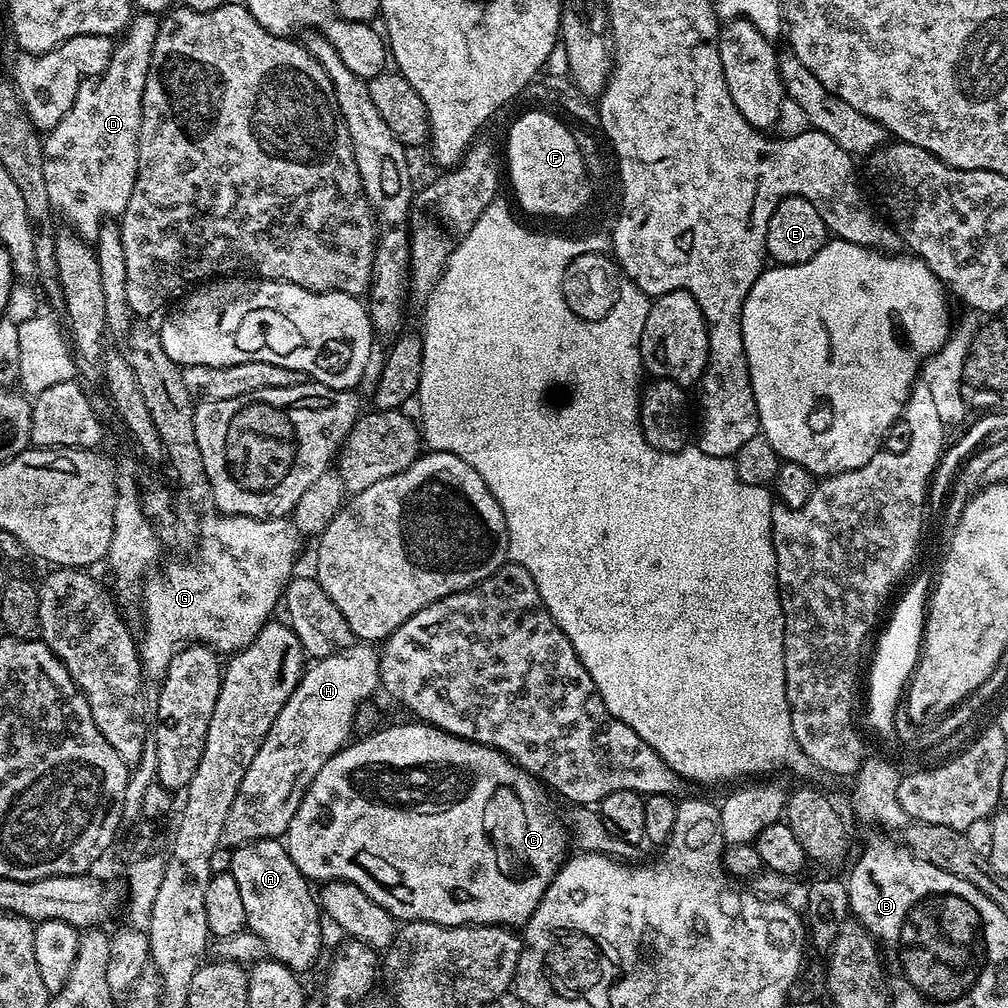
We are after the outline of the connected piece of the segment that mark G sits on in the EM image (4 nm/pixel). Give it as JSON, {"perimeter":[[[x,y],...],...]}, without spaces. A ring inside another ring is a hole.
{"perimeter":[[[215,514],[216,516],[205,515],[200,521],[200,543],[195,549],[194,555],[185,564],[172,564],[164,572],[161,580],[149,579],[143,585],[142,595],[144,594],[144,640],[139,641],[140,658],[142,667],[149,677],[163,677],[165,670],[170,666],[172,655],[185,646],[203,644],[220,654],[233,654],[247,647],[254,642],[256,635],[262,630],[264,625],[269,622],[272,611],[281,603],[288,581],[294,576],[292,567],[296,564],[296,555],[300,552],[301,534],[288,518],[273,518],[271,520],[255,520],[249,516],[230,516],[227,514]]]}

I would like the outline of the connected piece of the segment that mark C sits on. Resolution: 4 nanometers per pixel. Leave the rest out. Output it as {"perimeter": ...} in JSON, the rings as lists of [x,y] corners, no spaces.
{"perimeter":[[[411,722],[411,723],[412,723],[412,724],[392,724],[392,725],[390,725],[390,726],[389,726],[389,728],[384,728],[384,729],[382,729],[382,730],[381,730],[381,732],[376,732],[376,731],[373,731],[373,732],[372,732],[372,733],[371,733],[371,734],[368,734],[368,735],[372,735],[372,734],[373,734],[373,736],[368,736],[368,737],[366,737],[366,738],[365,738],[365,740],[360,740],[360,741],[358,741],[358,742],[357,742],[357,744],[355,744],[355,742],[352,742],[352,743],[349,743],[349,744],[348,744],[348,745],[347,745],[347,746],[345,746],[345,747],[343,747],[343,748],[341,748],[341,749],[340,749],[340,751],[339,751],[339,752],[335,752],[335,754],[334,754],[334,755],[333,755],[333,756],[331,756],[331,757],[330,757],[330,758],[329,758],[329,759],[328,759],[328,761],[327,761],[327,762],[325,762],[325,764],[324,764],[324,765],[323,765],[323,766],[322,766],[322,770],[319,770],[319,772],[318,772],[318,774],[317,774],[317,776],[316,776],[316,777],[315,777],[315,778],[314,778],[314,780],[313,780],[313,781],[312,781],[312,782],[310,782],[310,786],[309,786],[309,788],[308,788],[308,789],[307,789],[307,790],[306,790],[306,792],[305,792],[305,796],[304,796],[304,797],[303,797],[303,798],[302,798],[302,800],[301,800],[301,804],[300,804],[300,805],[299,805],[299,806],[298,806],[298,810],[297,810],[297,813],[296,813],[296,814],[294,814],[294,818],[293,818],[293,821],[292,821],[292,822],[290,822],[290,824],[289,824],[289,828],[288,828],[288,830],[287,830],[287,833],[286,833],[286,847],[287,847],[287,850],[288,850],[288,853],[289,853],[289,854],[290,854],[290,858],[291,858],[291,859],[292,859],[292,861],[293,861],[293,862],[294,862],[294,866],[298,866],[298,870],[299,870],[299,871],[300,871],[300,873],[302,873],[302,875],[304,875],[304,877],[305,877],[305,878],[306,878],[306,879],[308,879],[308,880],[309,880],[309,882],[317,882],[317,881],[316,881],[316,880],[320,880],[320,881],[319,881],[319,882],[327,882],[327,881],[329,881],[329,880],[345,880],[345,881],[346,881],[346,882],[350,882],[350,883],[351,883],[351,884],[353,884],[353,885],[354,885],[354,886],[358,886],[358,890],[362,890],[362,894],[366,894],[366,895],[367,895],[367,896],[368,896],[368,897],[369,897],[369,898],[371,898],[371,899],[372,899],[372,900],[373,900],[373,902],[374,902],[374,903],[376,903],[376,904],[377,904],[377,905],[378,905],[378,906],[382,906],[382,907],[383,907],[383,908],[384,908],[384,909],[386,909],[386,911],[388,911],[388,913],[389,913],[389,914],[391,914],[391,915],[392,915],[392,916],[395,916],[395,917],[396,917],[396,919],[397,919],[397,921],[400,921],[400,922],[407,922],[407,921],[410,921],[410,920],[429,920],[429,921],[430,921],[430,922],[434,922],[434,923],[435,923],[435,924],[441,924],[441,925],[442,925],[442,926],[462,926],[462,925],[463,925],[463,924],[499,924],[499,925],[501,925],[501,926],[523,926],[523,925],[525,925],[525,924],[527,924],[527,923],[528,923],[528,920],[529,920],[529,918],[531,918],[531,917],[532,917],[532,915],[533,915],[533,914],[534,914],[534,910],[535,910],[535,909],[536,909],[536,908],[537,908],[537,907],[538,907],[538,905],[539,905],[539,904],[540,904],[540,900],[541,900],[541,899],[542,899],[542,898],[543,898],[543,896],[544,896],[544,895],[545,895],[545,894],[546,894],[546,890],[547,890],[547,889],[548,889],[548,887],[549,887],[549,886],[550,886],[550,882],[551,882],[551,881],[552,881],[552,880],[553,880],[553,878],[554,878],[554,877],[555,877],[555,876],[556,876],[556,872],[557,872],[557,871],[558,871],[558,869],[559,869],[559,868],[560,868],[560,866],[561,866],[561,864],[563,864],[563,863],[564,863],[564,861],[565,861],[565,859],[566,859],[566,853],[564,853],[564,851],[566,851],[566,850],[567,850],[567,848],[568,848],[568,844],[569,844],[569,848],[570,848],[570,836],[569,836],[569,833],[568,833],[568,832],[567,832],[567,831],[566,831],[566,828],[565,828],[565,825],[564,825],[564,828],[563,828],[563,826],[562,826],[562,825],[560,825],[560,824],[559,824],[559,822],[558,822],[558,821],[556,821],[556,816],[555,816],[555,814],[554,814],[554,813],[552,813],[552,812],[551,812],[551,810],[550,810],[550,809],[548,809],[548,796],[549,796],[549,793],[548,793],[548,792],[547,792],[547,791],[546,791],[546,788],[545,788],[545,785],[543,785],[543,784],[541,784],[541,783],[540,783],[540,781],[539,781],[539,780],[537,780],[537,779],[536,779],[536,777],[534,777],[534,776],[531,776],[531,774],[530,774],[530,773],[528,773],[528,771],[527,771],[527,770],[525,770],[525,768],[520,768],[520,767],[519,767],[519,766],[518,766],[518,765],[516,765],[516,764],[515,764],[515,762],[513,762],[513,761],[512,761],[512,759],[510,759],[510,757],[508,757],[508,756],[507,756],[507,754],[505,754],[505,752],[500,752],[500,751],[498,751],[498,749],[496,749],[496,748],[491,748],[491,747],[490,747],[490,746],[486,746],[486,745],[485,745],[485,744],[475,744],[475,743],[474,743],[474,742],[473,742],[473,741],[472,741],[472,740],[463,740],[463,739],[462,739],[462,737],[460,737],[460,736],[452,736],[452,735],[450,735],[450,733],[448,733],[448,732],[443,732],[443,730],[441,730],[441,729],[440,729],[440,728],[435,728],[435,727],[434,727],[434,726],[433,726],[433,725],[432,725],[432,724],[426,724],[426,723],[423,723],[423,722]]]}

